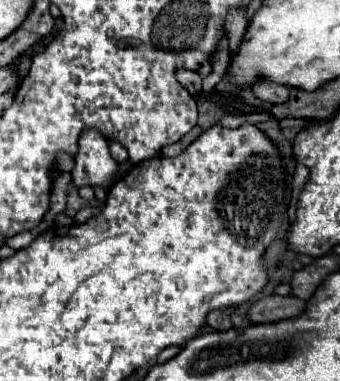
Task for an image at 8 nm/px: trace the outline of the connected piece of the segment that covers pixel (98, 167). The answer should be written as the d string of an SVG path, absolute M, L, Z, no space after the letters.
M94 129L84 131L80 137L80 151L76 155L76 167L72 171L72 183L110 187L118 173L118 161L108 151L108 141Z

